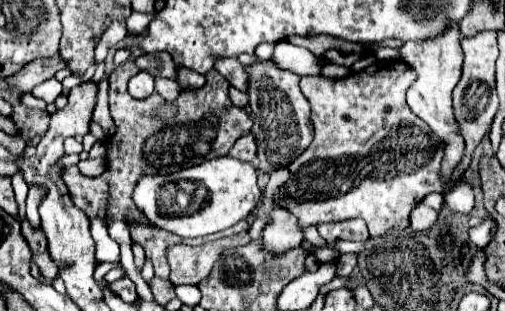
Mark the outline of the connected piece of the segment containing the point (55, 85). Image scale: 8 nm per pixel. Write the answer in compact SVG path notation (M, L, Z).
M50 78L50 80L38 84L38 86L32 90L32 94L34 94L36 98L42 98L42 100L48 102L48 104L54 102L54 100L60 96L60 92L62 92L62 84L60 84L56 78Z

